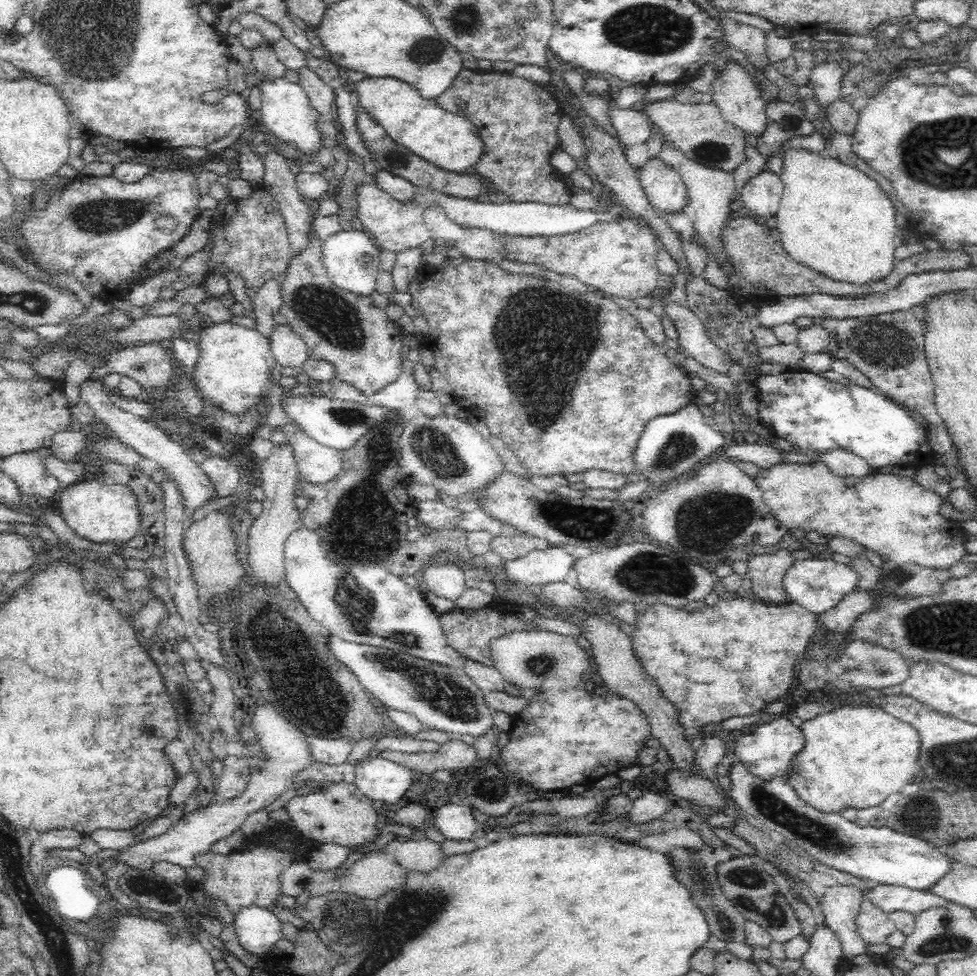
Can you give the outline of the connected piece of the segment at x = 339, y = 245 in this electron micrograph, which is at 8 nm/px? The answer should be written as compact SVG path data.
M341 230L323 242L321 252L327 276L336 287L360 297L370 297L376 291L377 279L382 271L379 258L380 248L364 230Z

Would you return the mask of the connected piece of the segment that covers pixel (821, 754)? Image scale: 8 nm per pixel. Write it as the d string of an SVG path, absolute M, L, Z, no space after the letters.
M869 701L824 711L816 718L806 720L800 728L806 738L804 751L795 762L800 779L790 779L788 784L810 806L825 813L838 813L842 807L865 809L879 805L890 795L899 793L902 786L914 782L914 774L922 771L919 766L921 739L918 730Z

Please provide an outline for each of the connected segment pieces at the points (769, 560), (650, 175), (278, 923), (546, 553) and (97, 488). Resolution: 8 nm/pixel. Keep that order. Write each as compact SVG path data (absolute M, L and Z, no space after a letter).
M780 547L770 554L748 555L746 576L752 582L751 589L755 598L771 604L789 602L788 591L784 589L784 576L796 562L792 551Z
M658 156L648 159L638 170L638 177L649 203L656 211L674 215L689 208L684 181Z
M245 906L234 914L234 930L240 945L252 954L265 954L280 943L283 916L261 906Z
M549 545L546 550L532 549L516 560L503 563L510 582L528 586L565 581L576 560L564 546Z
M92 478L64 487L58 497L59 513L66 524L80 537L95 543L114 543L120 547L141 527L136 494L128 485L115 482L108 485L101 478Z

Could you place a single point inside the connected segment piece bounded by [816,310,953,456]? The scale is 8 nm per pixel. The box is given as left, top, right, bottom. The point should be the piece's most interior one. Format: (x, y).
(888, 349)

